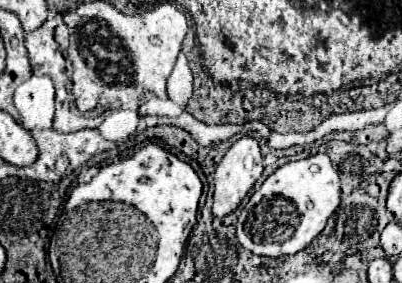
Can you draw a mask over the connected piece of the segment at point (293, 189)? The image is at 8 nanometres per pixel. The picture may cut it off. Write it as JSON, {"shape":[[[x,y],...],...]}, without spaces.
{"shape":[[[317,153],[303,161],[287,163],[269,175],[249,197],[237,219],[237,239],[255,255],[295,255],[309,247],[311,241],[325,229],[327,219],[339,207],[339,195],[339,173],[333,169],[327,155]]]}

